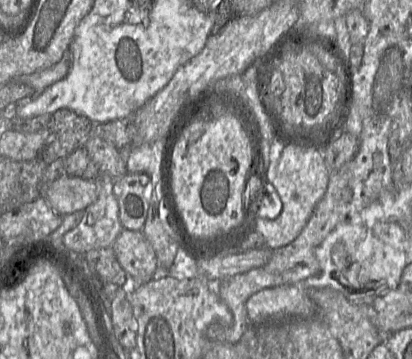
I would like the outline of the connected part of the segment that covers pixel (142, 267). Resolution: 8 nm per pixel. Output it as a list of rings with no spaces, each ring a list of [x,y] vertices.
[[[123,228],[112,250],[136,287],[152,279],[169,277],[169,270],[159,266],[155,252],[142,231]]]

